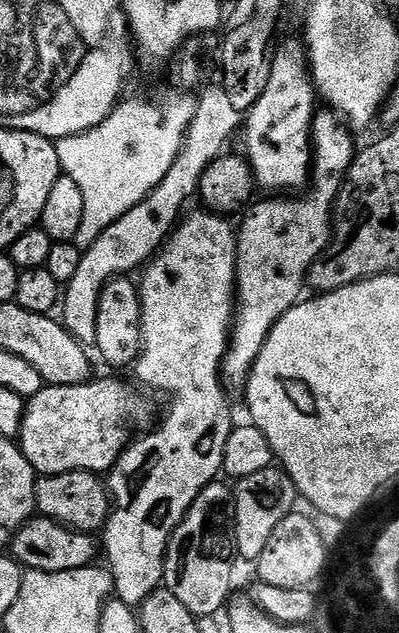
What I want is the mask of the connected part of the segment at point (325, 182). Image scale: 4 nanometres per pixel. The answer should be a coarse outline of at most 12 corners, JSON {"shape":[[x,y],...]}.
{"shape":[[334,111],[311,121],[313,187],[238,225],[221,369],[246,389],[273,326],[331,241],[355,161]]}

